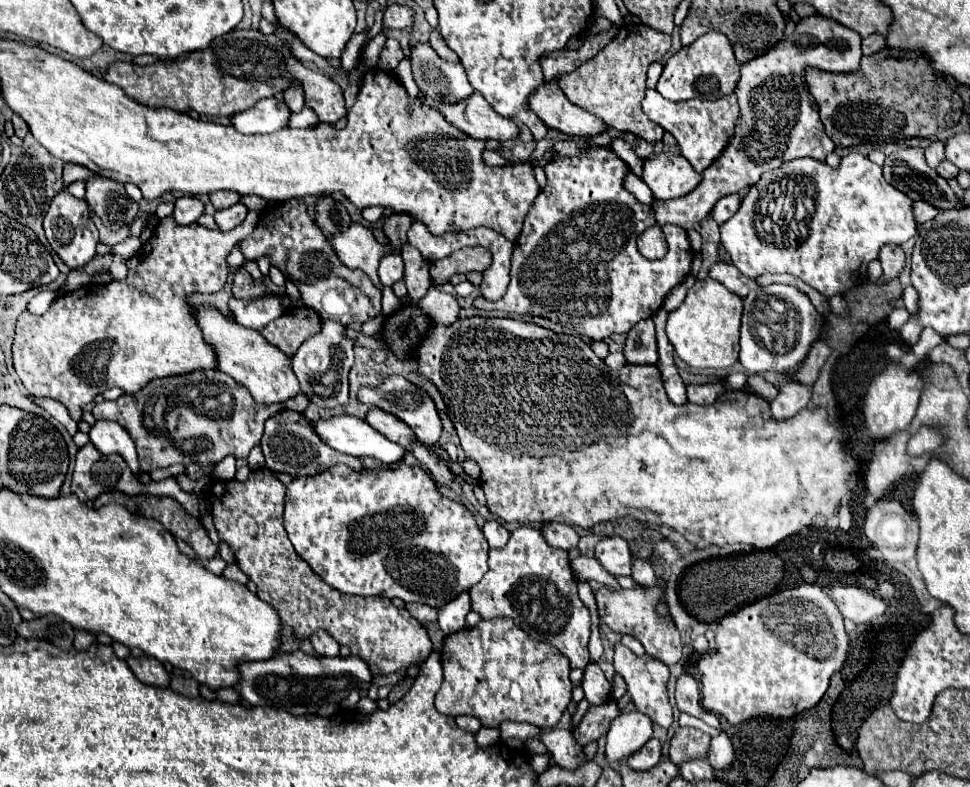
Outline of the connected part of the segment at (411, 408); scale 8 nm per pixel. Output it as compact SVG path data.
M391 375L385 381L381 381L377 387L361 387L357 393L357 401L369 407L379 407L395 417L399 417L401 421L405 421L415 435L429 445L435 445L439 441L441 435L441 421L437 415L437 409L433 405L433 401L429 399L427 393L423 393L419 387L415 387L413 383L409 383L407 379L403 379L401 375Z

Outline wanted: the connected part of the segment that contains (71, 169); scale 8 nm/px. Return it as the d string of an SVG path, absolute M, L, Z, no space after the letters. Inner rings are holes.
M65 163L63 169L63 181L65 185L73 183L73 181L89 181L89 177L95 177L95 173L83 165L75 165L75 163Z

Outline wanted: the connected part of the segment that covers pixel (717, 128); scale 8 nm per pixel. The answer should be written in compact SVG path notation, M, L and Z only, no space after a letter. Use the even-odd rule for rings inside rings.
M647 89L645 99L643 99L643 113L661 125L665 131L669 131L681 149L681 155L697 169L697 173L703 173L717 157L723 153L725 145L729 145L733 137L733 129L737 127L737 117L741 117L737 109L737 97L721 97L715 101L701 101L701 99L689 99L689 101L667 101L663 99L657 89Z

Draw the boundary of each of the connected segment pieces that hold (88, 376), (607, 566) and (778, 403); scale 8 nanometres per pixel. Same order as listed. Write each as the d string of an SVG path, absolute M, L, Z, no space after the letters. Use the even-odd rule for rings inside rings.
M249 211L247 219L239 227L229 233L221 233L219 229L207 229L199 223L181 227L169 215L159 221L151 239L127 261L127 285L87 285L75 289L73 293L67 293L65 297L55 299L45 315L23 311L17 319L13 367L25 389L33 397L53 397L61 401L69 409L71 417L75 421L81 421L81 407L91 403L97 393L103 393L109 387L119 387L125 393L137 393L155 377L181 375L195 369L213 369L217 365L215 353L203 341L201 331L191 317L191 305L185 303L185 295L193 291L213 293L225 285L229 273L227 255L233 245L253 233L257 221L259 213ZM139 291L147 295L153 293L151 297L155 301L139 301Z
M607 537L599 541L595 547L595 559L607 573L615 577L631 575L633 555L629 551L629 545L625 545L621 537Z
M787 383L779 389L777 399L771 401L771 415L777 421L785 421L805 409L811 399L811 387L801 383Z

